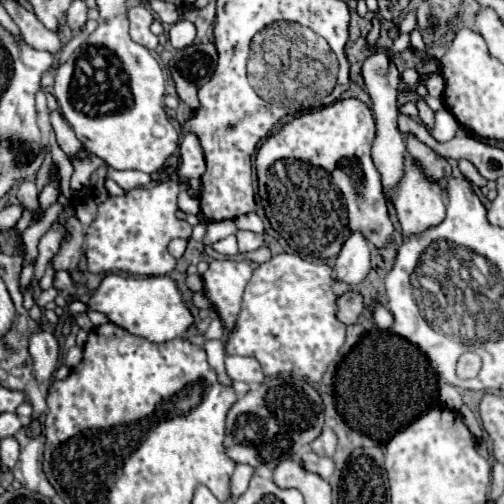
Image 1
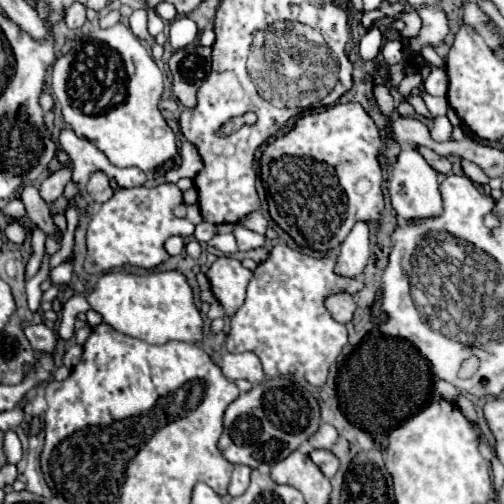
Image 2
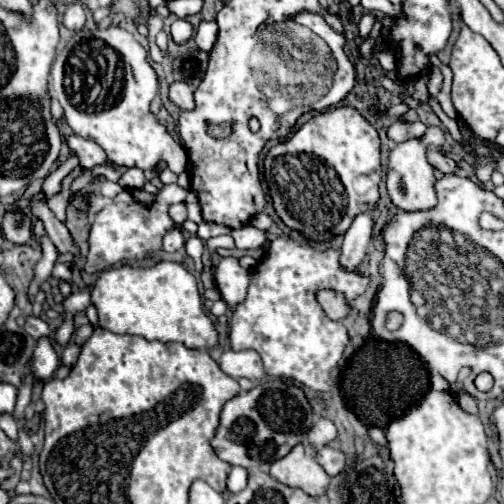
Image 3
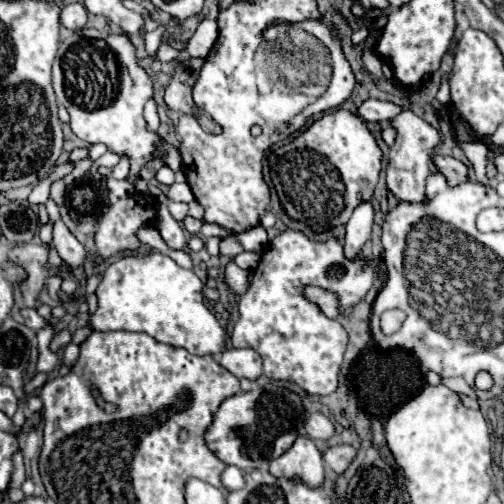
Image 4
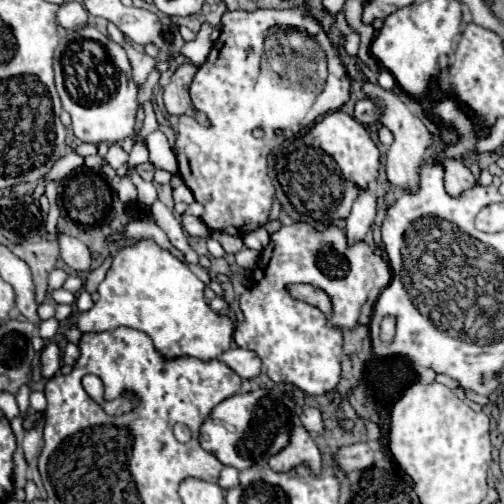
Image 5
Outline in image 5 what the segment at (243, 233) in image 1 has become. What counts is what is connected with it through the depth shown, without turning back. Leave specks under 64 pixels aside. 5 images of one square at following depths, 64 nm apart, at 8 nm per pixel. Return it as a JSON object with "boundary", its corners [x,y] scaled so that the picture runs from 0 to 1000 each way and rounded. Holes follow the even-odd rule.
{"boundary":[[[512,452],[512,456],[496,460],[496,464],[484,464],[480,476],[484,476],[488,492],[518,500],[536,482],[536,464],[524,452]]]}

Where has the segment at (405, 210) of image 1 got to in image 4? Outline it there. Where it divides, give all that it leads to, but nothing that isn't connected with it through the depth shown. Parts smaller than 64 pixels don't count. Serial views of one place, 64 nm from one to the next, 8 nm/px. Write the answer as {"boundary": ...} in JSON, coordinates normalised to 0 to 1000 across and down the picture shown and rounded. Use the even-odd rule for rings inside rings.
{"boundary":[[[802,218],[798,226],[790,226],[778,238],[778,250],[786,254],[790,270],[786,270],[782,290],[770,302],[770,333],[766,333],[770,377],[782,385],[790,401],[833,401],[837,405],[845,397],[841,389],[845,353],[853,349],[849,313],[853,313],[853,298],[861,298],[873,286],[873,262],[857,254],[853,246],[845,246],[825,226],[817,226],[813,218]]]}

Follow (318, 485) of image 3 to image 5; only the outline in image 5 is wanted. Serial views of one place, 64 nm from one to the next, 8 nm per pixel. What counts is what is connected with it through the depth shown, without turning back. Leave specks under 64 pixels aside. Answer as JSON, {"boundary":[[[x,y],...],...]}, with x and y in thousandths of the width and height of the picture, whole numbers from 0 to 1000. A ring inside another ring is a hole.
{"boundary":[[[587,845],[575,857],[575,881],[536,909],[536,929],[544,937],[575,937],[587,925],[611,925],[619,937],[639,937],[639,905],[607,849]]]}

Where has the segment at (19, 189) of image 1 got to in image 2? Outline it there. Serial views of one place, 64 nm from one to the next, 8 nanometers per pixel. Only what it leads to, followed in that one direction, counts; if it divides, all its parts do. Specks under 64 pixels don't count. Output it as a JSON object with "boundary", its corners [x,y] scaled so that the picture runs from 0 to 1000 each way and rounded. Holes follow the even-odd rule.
{"boundary":[[[48,369],[40,389],[36,389],[48,409],[52,409],[52,429],[91,464],[99,460],[111,460],[111,448],[103,440],[103,429],[99,429],[99,413],[95,405],[79,393],[75,385],[75,373],[71,369]]]}

